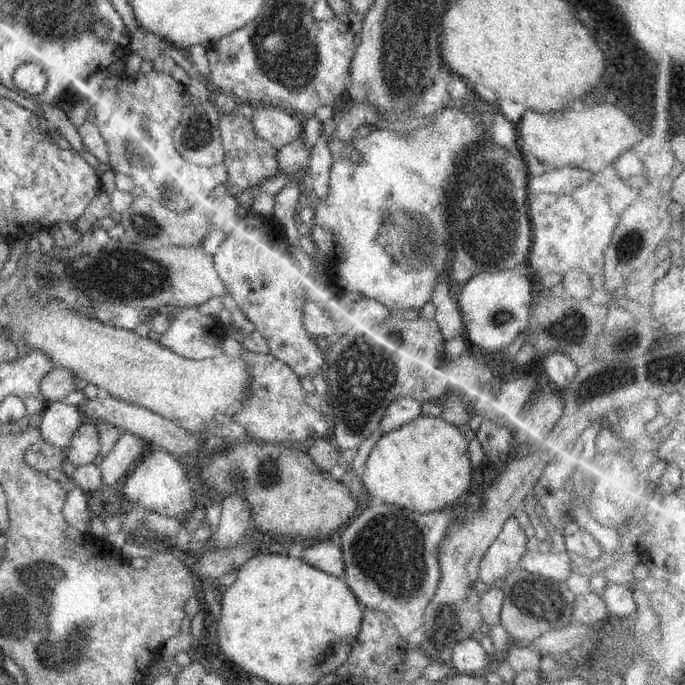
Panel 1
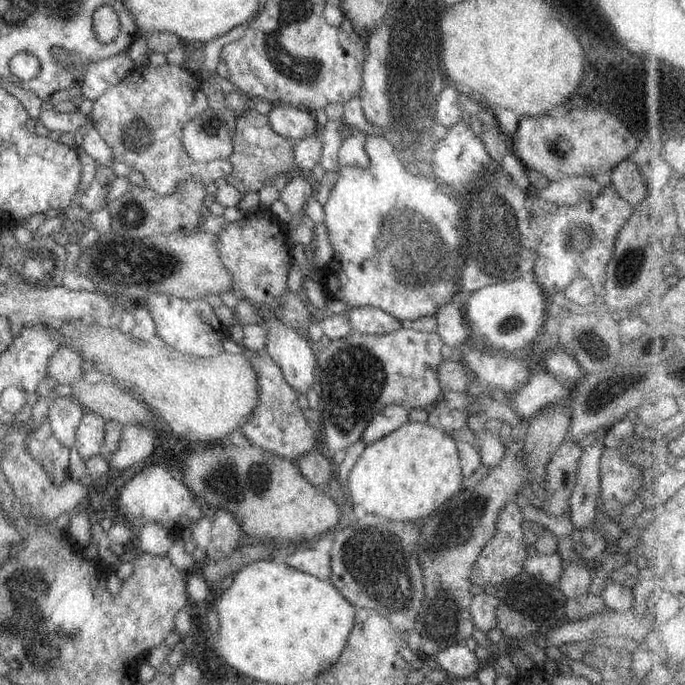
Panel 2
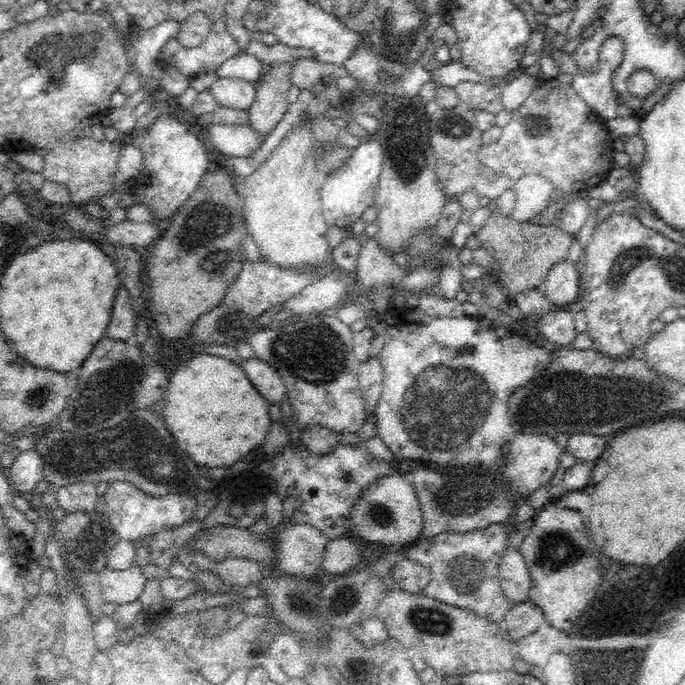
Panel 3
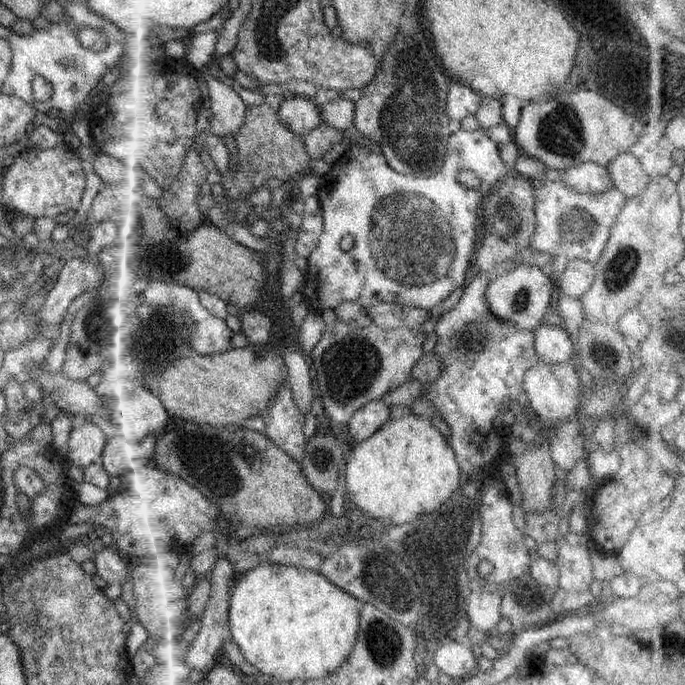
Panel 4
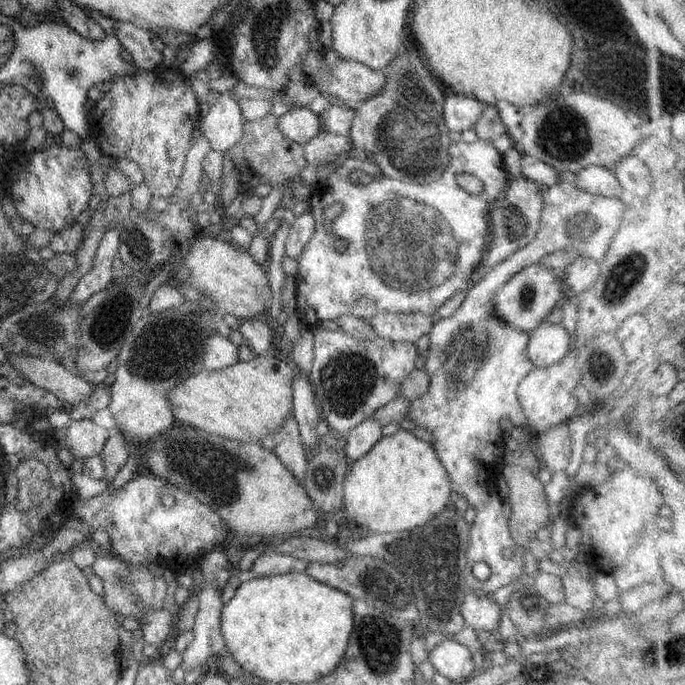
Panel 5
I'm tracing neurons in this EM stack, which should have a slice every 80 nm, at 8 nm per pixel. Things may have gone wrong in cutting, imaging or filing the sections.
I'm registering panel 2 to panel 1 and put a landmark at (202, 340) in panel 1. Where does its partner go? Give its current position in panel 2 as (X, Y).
(195, 334)

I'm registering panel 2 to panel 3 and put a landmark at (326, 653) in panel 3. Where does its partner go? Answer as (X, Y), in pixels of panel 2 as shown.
(654, 372)

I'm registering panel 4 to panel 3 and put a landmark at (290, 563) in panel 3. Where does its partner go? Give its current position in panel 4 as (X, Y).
(560, 401)

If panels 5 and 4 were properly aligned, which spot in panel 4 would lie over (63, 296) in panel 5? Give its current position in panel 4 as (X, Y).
(54, 282)

